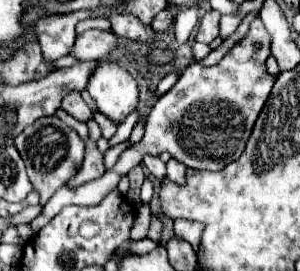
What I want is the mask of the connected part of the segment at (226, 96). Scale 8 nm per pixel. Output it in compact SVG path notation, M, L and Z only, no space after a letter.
M259 17L253 19L247 35L233 45L233 49L213 67L203 67L199 63L191 63L179 81L153 105L143 139L133 147L125 149L115 163L113 169L107 169L105 175L101 175L95 181L89 181L77 189L61 187L55 191L55 195L47 201L41 215L38 215L31 223L22 223L17 226L21 238L25 231L22 225L31 224L31 234L37 233L55 217L63 207L67 205L79 205L79 207L93 207L99 205L111 189L117 187L117 181L123 173L129 173L135 165L141 163L143 153L159 155L161 151L167 151L171 157L179 159L191 169L207 169L207 171L219 171L227 163L235 161L239 153L243 153L247 137L251 135L253 123L271 93L275 85L275 75L269 75L265 61L269 57L269 33Z

